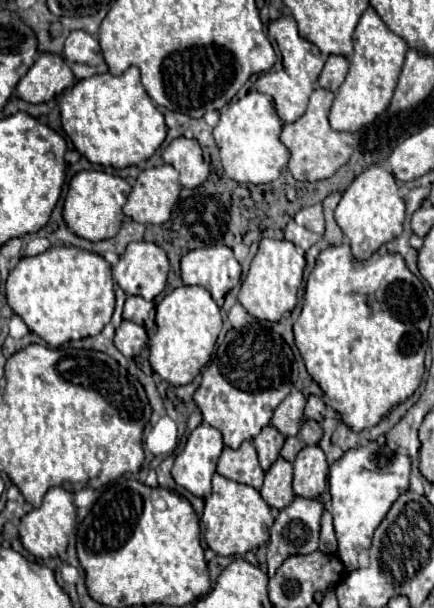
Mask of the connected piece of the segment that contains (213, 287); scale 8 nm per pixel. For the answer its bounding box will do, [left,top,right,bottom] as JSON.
[180,245,240,307]

